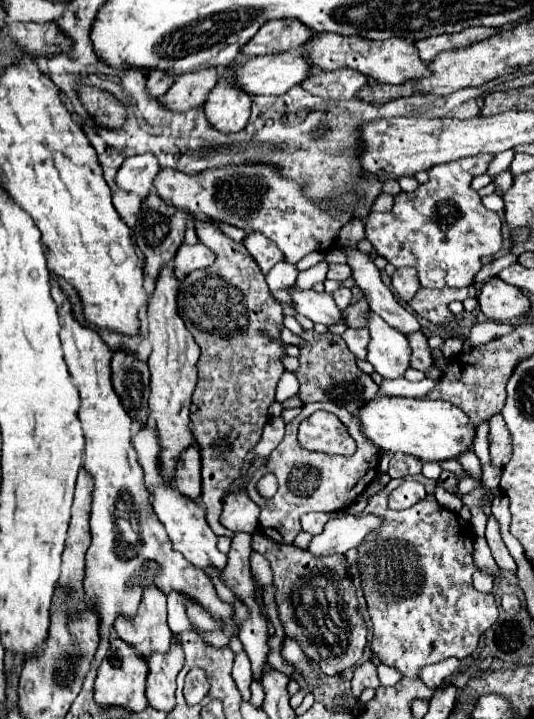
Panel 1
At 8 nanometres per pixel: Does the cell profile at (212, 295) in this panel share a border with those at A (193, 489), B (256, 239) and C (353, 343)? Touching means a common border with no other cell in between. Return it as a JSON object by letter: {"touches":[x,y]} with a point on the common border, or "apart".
{"A":{"touches":[200,470]},"B":{"touches":[252,257]},"C":"apart"}

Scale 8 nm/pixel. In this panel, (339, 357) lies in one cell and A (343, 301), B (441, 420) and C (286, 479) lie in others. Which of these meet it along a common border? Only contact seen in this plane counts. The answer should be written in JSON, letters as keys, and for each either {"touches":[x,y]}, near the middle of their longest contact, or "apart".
{"A":"apart","B":{"touches":[366,404]},"C":{"touches":[332,402]}}

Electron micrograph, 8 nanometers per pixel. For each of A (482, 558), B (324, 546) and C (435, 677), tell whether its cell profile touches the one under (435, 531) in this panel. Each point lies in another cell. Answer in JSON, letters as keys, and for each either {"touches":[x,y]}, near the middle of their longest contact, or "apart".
{"A":{"touches":[472,553]},"B":{"touches":[376,529]},"C":{"touches":[436,663]}}

